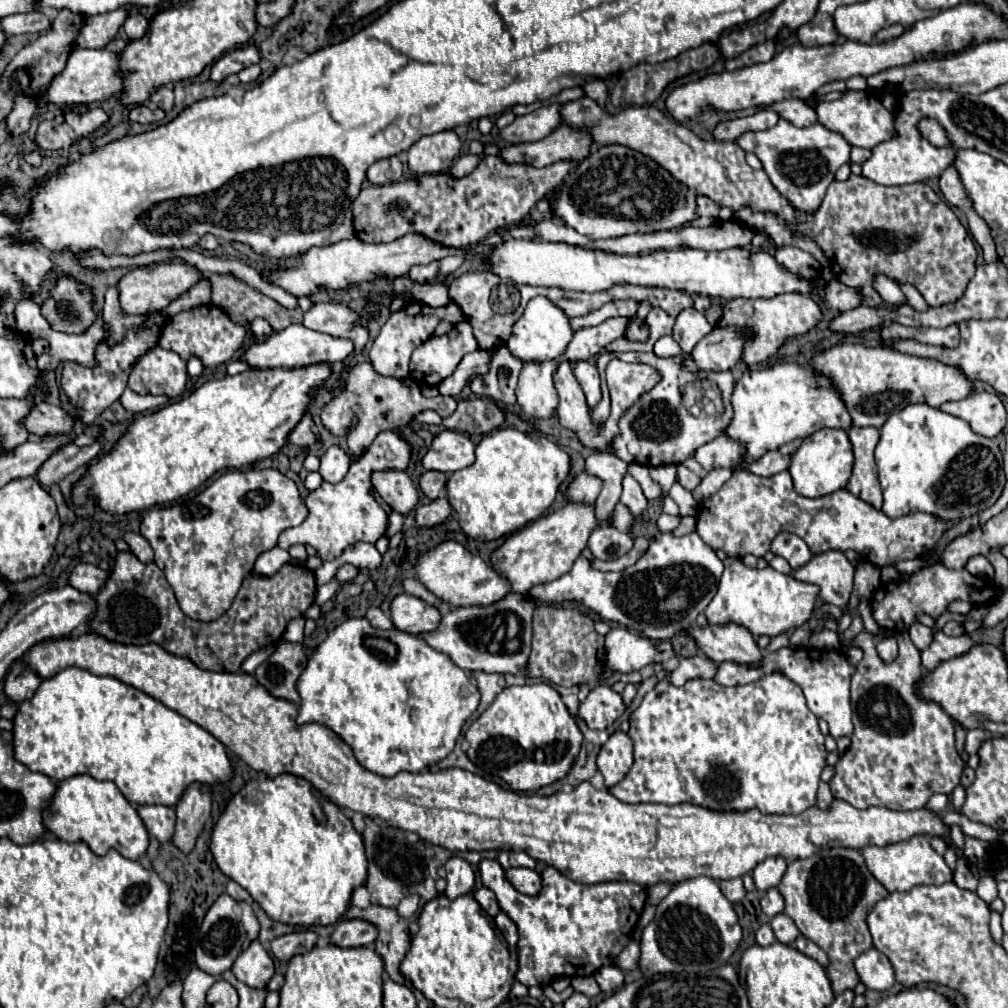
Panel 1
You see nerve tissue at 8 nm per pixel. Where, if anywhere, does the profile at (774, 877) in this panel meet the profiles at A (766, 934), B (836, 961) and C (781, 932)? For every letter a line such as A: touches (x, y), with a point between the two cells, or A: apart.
A: apart
B: touches (783, 873)
C: apart

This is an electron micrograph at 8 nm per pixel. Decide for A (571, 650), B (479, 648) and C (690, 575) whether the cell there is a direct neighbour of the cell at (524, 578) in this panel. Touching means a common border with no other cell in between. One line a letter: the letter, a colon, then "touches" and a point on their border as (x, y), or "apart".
A: apart
B: touches (518, 593)
C: touches (556, 578)

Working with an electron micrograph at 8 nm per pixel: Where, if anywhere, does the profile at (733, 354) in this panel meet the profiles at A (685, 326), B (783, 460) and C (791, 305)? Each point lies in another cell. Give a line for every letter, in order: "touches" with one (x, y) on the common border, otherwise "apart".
A: touches (699, 339)
B: apart
C: touches (733, 326)

